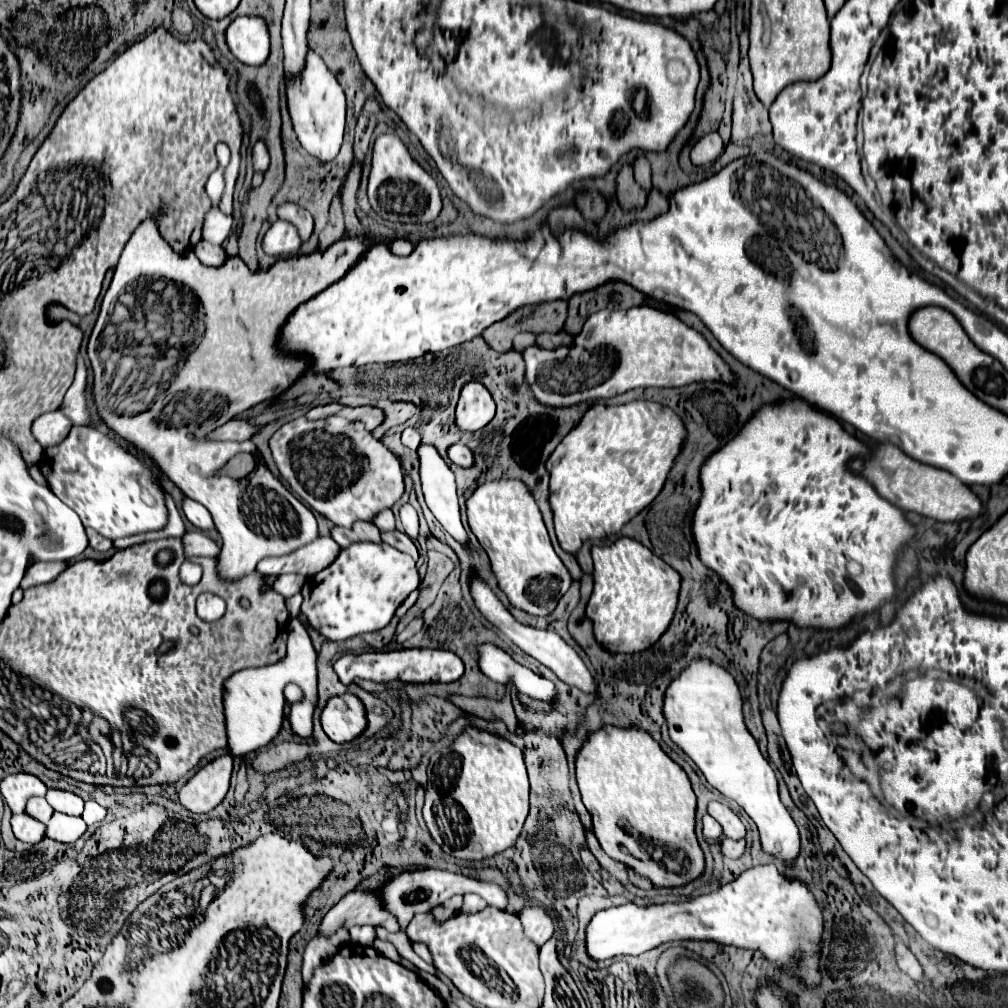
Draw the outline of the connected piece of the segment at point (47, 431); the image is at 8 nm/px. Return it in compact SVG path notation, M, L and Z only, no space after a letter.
M62 410L46 412L38 416L32 424L32 434L42 444L42 448L60 444L68 436L70 430L72 430L72 422Z

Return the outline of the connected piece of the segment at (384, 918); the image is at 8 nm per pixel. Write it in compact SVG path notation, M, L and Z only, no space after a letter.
M356 890L344 896L336 906L332 906L328 914L324 914L318 926L318 934L332 936L332 932L336 932L338 928L352 928L356 924L384 926L388 932L400 930L396 918L382 910L382 902L374 892Z

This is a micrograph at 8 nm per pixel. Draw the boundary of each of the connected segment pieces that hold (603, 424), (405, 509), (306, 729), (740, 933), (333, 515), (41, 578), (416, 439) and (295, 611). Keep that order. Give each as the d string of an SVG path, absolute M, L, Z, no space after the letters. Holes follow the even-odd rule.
M636 400L622 406L594 404L548 458L550 506L560 546L574 554L584 540L622 530L662 490L686 430L668 406Z
M404 504L400 508L400 520L402 520L402 526L404 526L404 532L416 540L418 538L418 512L410 506L410 504Z
M292 708L290 710L290 726L292 726L292 732L302 738L302 740L312 740L312 716L304 716L304 708Z
M776 864L752 866L742 872L734 882L724 884L720 890L694 898L684 904L662 904L662 906L636 906L622 904L608 910L600 910L592 916L586 926L586 952L594 962L602 962L616 956L638 956L650 948L674 940L714 940L720 944L730 944L748 950L760 950L764 958L788 976L800 978L806 988L820 986L820 952L822 952L822 932L824 932L824 912L818 906L808 884L786 876Z
M332 416L324 420L322 430L320 420L312 422L308 418L304 418L304 424L300 424L300 432L292 432L292 428L294 424L290 420L270 438L272 458L280 470L280 476L290 484L298 498L336 526L350 528L358 520L370 522L378 512L392 508L402 498L404 474L400 461L380 440L362 430L362 424ZM340 434L346 436L330 438Z
M56 560L56 562L34 562L28 566L24 580L20 584L22 590L30 588L30 586L40 586L40 584L48 584L56 578L56 574L64 572L68 568L68 562Z
M404 428L402 432L402 444L410 450L416 450L418 444L420 444L420 434L414 430L414 428Z
M301 593L285 599L286 607L289 611L291 619L297 618L299 616L302 602L303 596Z

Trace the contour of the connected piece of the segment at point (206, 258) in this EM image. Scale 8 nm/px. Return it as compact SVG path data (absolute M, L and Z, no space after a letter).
M200 242L194 246L194 252L198 256L198 260L206 266L222 266L226 262L226 250L222 246L214 246L214 244L208 244L208 242Z

